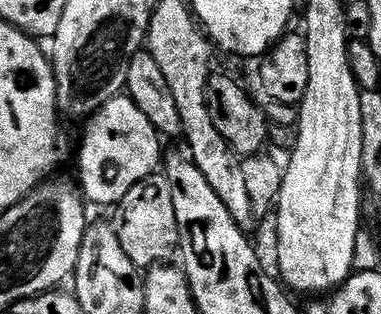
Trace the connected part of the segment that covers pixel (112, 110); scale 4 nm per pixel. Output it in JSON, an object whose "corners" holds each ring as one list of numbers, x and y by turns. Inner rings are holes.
{"corners":[[127,95,112,99,87,123,87,134,83,137,83,150,79,153,80,159,83,160,83,177,87,180,85,197,88,202,96,201,99,205,114,206,122,201,137,183,150,178,152,176,150,173,158,167,161,134,145,115,145,111,141,111,141,107,137,107,137,103],[113,163,134,179,117,177,110,180,108,171]]}

